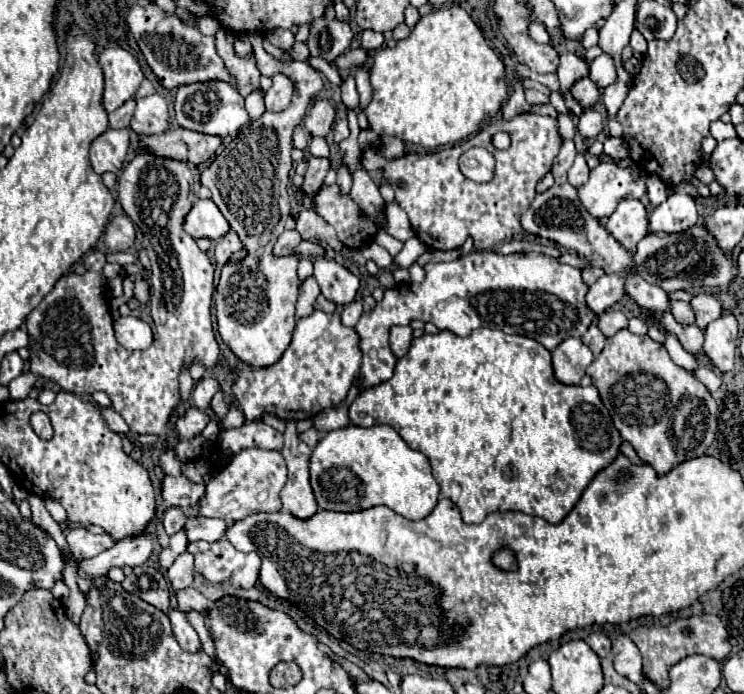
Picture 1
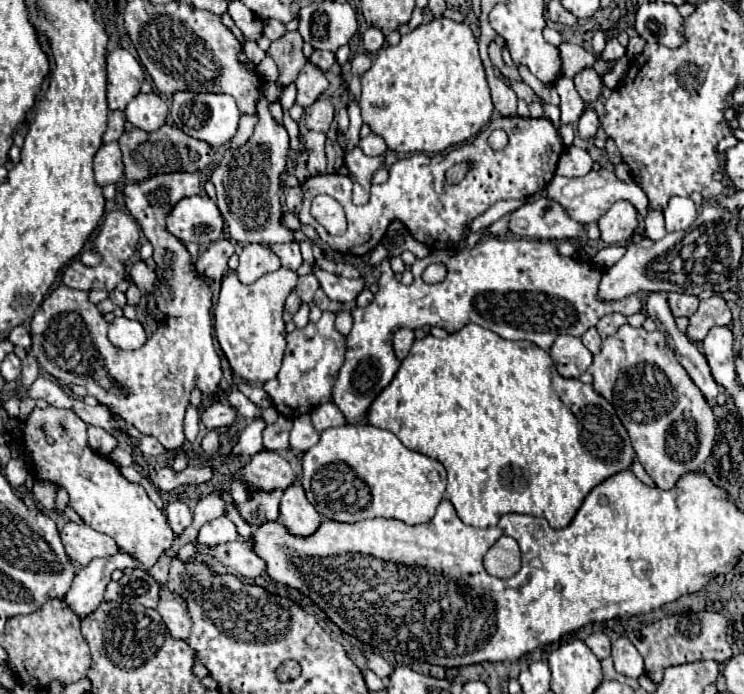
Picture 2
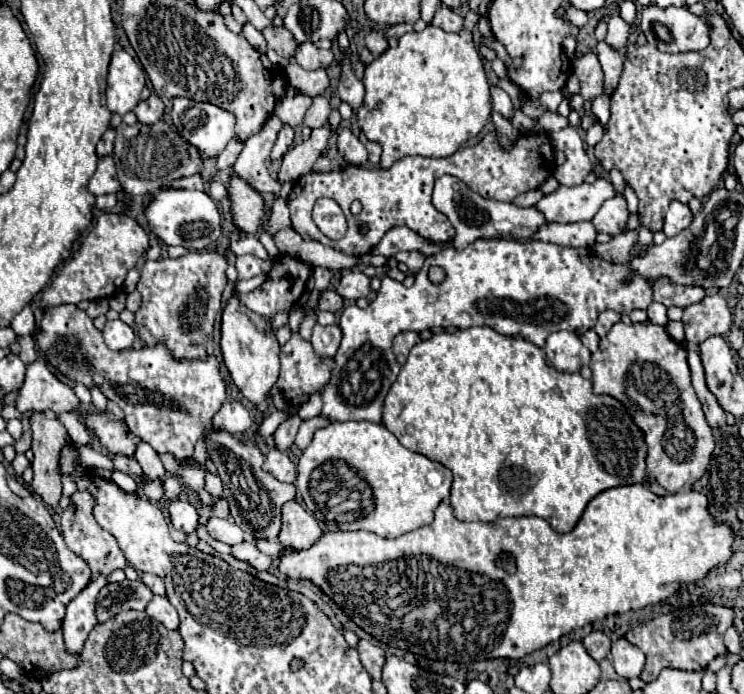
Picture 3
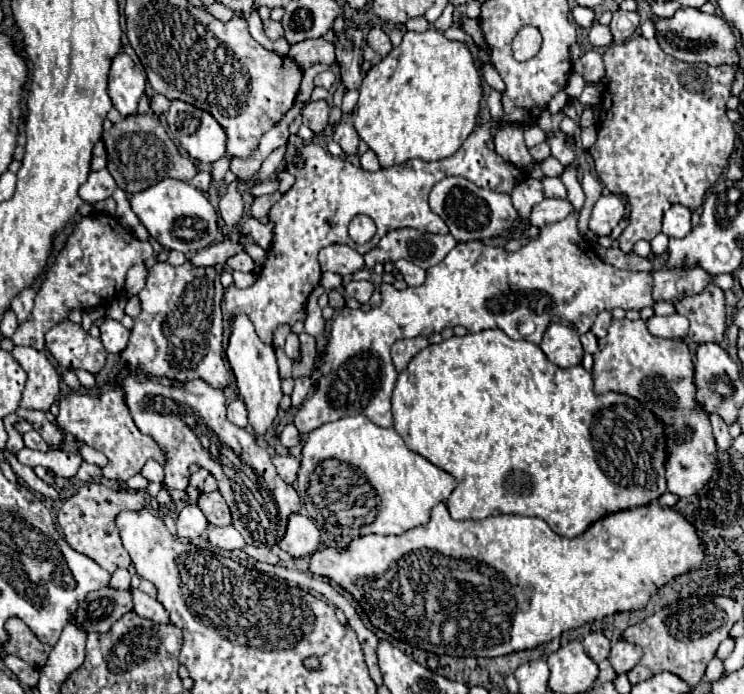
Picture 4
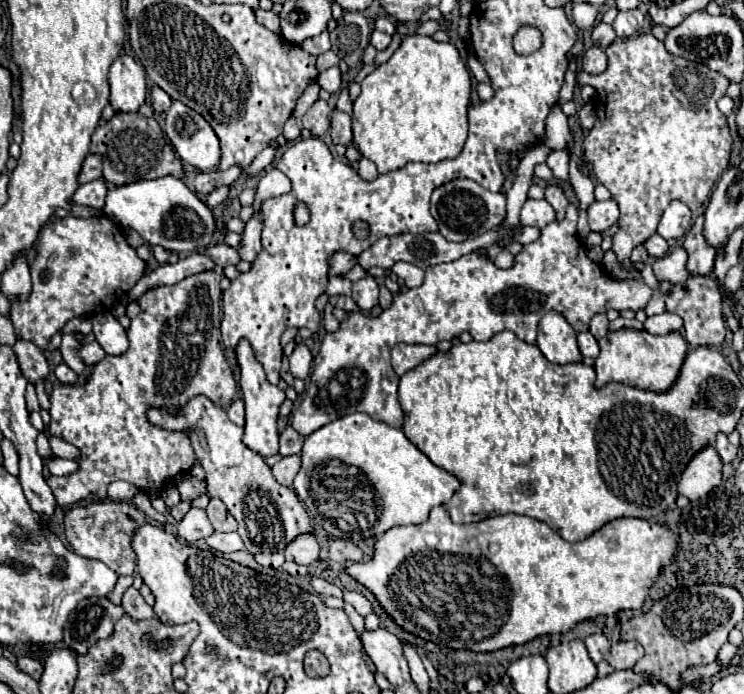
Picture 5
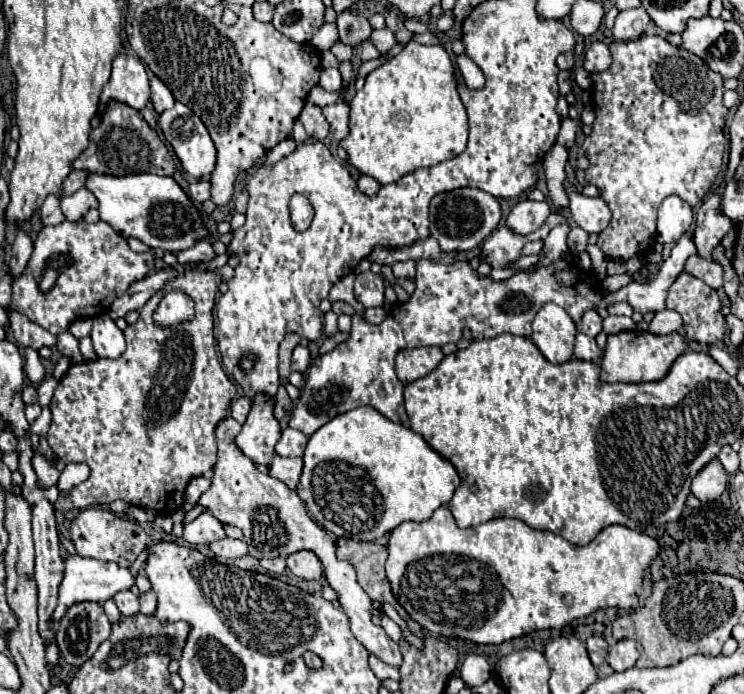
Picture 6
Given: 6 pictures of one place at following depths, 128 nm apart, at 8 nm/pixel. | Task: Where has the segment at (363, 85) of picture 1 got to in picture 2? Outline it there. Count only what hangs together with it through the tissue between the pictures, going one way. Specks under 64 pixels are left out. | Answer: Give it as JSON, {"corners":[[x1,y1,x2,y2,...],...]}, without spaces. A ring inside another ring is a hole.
{"corners":[[356,54,356,56,352,58,352,74,362,78,364,72,370,68,370,64,372,64,372,60,370,60,368,54]]}

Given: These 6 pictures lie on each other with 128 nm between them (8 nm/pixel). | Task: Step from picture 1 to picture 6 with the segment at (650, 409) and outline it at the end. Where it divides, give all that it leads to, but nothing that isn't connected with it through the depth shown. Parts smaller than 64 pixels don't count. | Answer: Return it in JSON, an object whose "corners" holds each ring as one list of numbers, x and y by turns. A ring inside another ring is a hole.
{"corners":[[618,332,608,336,608,344,604,350,604,358,600,364,600,380,602,382,656,382,662,380,674,360,684,354,686,342,678,332,668,336,656,336,650,332],[710,460,692,480,690,492,700,500,700,502,710,502,718,500,722,492,726,490,728,482,728,472,724,472,720,460]]}

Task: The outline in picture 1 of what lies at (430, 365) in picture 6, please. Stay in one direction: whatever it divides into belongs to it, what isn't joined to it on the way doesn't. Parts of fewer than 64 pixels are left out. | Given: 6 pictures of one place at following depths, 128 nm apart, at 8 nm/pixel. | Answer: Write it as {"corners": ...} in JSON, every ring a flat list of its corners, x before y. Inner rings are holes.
{"corners":[[392,326,390,328,390,348,396,358,406,356,410,342,412,342,412,328,410,326]]}

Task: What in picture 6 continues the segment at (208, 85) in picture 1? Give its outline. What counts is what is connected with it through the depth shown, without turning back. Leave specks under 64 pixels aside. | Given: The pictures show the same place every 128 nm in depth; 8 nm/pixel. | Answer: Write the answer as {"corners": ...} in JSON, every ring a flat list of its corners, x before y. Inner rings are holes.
{"corners":[[176,102,174,108,170,110,164,110,160,114,160,120,158,120,166,140,172,144,178,160,182,162,184,170,188,174,192,174,194,178,202,178,202,176,208,176,214,172,214,166,216,166,216,148,214,148,214,142,204,126,204,122,182,102]]}

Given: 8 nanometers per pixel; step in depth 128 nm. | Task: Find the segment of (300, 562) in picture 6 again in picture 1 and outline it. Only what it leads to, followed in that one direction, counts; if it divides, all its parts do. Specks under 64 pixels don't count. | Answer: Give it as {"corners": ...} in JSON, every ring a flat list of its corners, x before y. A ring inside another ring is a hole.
{"corners":[[288,422,288,428,284,432,284,448,282,448,282,456,288,466,288,482,280,492,280,500,284,506,282,510,302,520,318,512,308,474,310,454,312,450,296,434,296,424]]}

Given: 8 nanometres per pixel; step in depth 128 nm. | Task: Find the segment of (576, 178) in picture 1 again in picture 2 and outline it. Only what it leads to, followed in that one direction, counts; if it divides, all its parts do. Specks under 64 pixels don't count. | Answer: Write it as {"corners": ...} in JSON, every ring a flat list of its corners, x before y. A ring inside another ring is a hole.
{"corners":[[570,146,568,152,560,158,556,174,576,178,576,176,586,176,592,170,592,158,588,156,586,150]]}

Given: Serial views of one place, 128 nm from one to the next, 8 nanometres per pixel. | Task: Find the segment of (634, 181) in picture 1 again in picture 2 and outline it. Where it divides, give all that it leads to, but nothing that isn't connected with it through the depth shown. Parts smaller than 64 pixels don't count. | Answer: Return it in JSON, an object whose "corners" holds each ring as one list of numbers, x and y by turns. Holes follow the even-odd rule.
{"corners":[[600,168,600,170,592,170,590,174,582,176,582,178,564,178,564,176,554,176,550,180,550,184,546,186,546,196,560,202,562,206,568,208,568,214,582,224,590,224,594,220,598,220,604,212,608,212,608,208,618,202,618,200,628,200,636,206,640,218,646,218,646,206,648,206,648,196,644,194,644,190,636,184,636,182,624,182,618,180,618,176,612,170]]}

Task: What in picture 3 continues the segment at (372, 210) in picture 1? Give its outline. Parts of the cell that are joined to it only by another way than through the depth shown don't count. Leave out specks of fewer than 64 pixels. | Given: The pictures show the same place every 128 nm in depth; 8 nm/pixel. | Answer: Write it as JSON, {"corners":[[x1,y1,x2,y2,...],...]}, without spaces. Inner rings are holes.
{"corners":[[340,128,338,130,338,152,344,158,346,164,352,166,366,166,368,162,368,152,364,148,364,144,348,130,348,128]]}

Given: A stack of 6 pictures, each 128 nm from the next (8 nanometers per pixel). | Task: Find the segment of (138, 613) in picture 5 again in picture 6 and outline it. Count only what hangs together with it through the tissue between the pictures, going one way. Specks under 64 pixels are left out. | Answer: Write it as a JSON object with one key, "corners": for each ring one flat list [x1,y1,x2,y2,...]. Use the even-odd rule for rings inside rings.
{"corners":[[122,590,122,592,118,592,118,594,114,596,114,600,116,600,116,604,118,604,118,608,120,608,120,612,122,612,124,616,134,616,134,614,140,612,138,596,136,596,132,590]]}

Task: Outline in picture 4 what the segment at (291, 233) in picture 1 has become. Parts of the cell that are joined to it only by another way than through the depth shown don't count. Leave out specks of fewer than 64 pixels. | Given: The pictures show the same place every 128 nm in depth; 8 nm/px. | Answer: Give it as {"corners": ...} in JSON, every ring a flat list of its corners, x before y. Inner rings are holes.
{"corners":[[244,252,244,254,236,254,228,260,228,268,230,270,240,270,240,272,252,272,254,270,254,260]]}

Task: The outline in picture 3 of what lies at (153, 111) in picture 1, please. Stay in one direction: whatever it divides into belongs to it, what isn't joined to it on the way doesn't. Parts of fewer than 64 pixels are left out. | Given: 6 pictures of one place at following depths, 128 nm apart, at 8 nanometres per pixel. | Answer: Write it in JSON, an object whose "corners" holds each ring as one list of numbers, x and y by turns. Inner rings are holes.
{"corners":[[152,94,148,100,140,100,132,112,136,114,140,124,156,124,158,120,162,120,164,102,156,94]]}

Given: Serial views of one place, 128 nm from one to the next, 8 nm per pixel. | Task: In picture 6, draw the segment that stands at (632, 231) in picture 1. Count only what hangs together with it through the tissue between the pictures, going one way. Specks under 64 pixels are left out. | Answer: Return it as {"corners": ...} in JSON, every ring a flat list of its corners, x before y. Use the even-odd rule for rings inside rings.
{"corners":[[570,118,562,120,562,126,560,126,560,132,558,132,556,142,570,150,570,148,572,148,572,144,574,144,574,138,576,138,576,124,574,124],[566,178,564,190,568,194,568,208,574,222,590,234,600,234,612,218,608,204,602,198,588,198,576,190,576,186]]}

